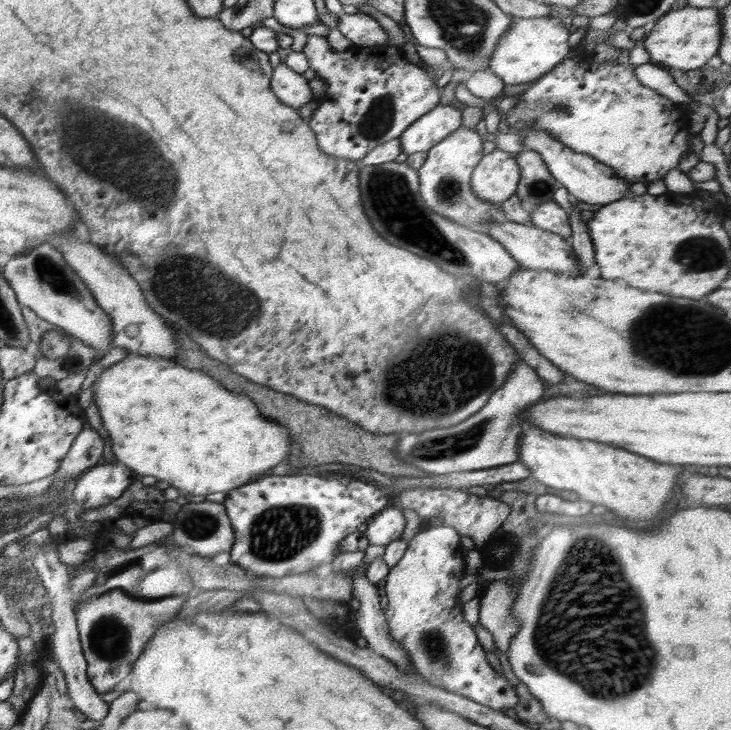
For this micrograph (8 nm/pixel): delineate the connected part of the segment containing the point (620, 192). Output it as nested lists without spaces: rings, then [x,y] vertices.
[[[526,126],[525,132],[521,132],[521,136],[524,138],[524,148],[540,154],[556,182],[578,200],[604,206],[604,204],[610,204],[624,196],[632,196],[631,184],[617,178],[618,176],[614,174],[614,170],[610,166],[606,166],[590,156],[574,152],[545,130],[533,130],[533,128]]]

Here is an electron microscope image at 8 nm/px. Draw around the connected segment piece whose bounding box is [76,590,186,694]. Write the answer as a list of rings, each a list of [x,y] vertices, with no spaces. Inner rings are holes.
[[[122,590],[106,592],[95,600],[77,599],[77,630],[82,653],[87,661],[87,678],[98,694],[112,690],[131,671],[134,662],[142,655],[146,644],[158,628],[178,615],[186,598],[164,598],[154,601],[134,599]]]

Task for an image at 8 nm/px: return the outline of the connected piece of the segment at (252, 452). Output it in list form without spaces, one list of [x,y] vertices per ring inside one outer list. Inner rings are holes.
[[[129,354],[116,364],[110,365],[108,370],[104,370],[93,383],[92,389],[95,393],[98,414],[102,416],[104,428],[108,430],[108,434],[112,438],[112,452],[116,454],[117,462],[130,466],[132,470],[136,470],[144,476],[156,476],[160,480],[166,480],[166,482],[170,482],[170,486],[174,486],[174,488],[178,488],[180,492],[186,492],[186,494],[206,496],[207,494],[214,494],[214,492],[228,493],[230,490],[254,480],[254,478],[258,479],[261,475],[264,476],[271,468],[280,464],[282,460],[290,458],[294,453],[290,452],[291,442],[288,429],[281,422],[262,416],[252,399],[236,392],[230,392],[230,390],[222,388],[218,382],[214,382],[212,377],[204,371],[180,366],[174,360]]]

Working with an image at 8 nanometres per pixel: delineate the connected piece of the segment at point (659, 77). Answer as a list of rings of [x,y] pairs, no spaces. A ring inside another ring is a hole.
[[[652,62],[632,66],[636,78],[644,86],[658,91],[662,96],[669,98],[677,104],[693,102],[697,106],[700,105],[700,102],[693,101],[692,97],[675,83],[675,80],[671,78],[668,71],[653,65]]]

